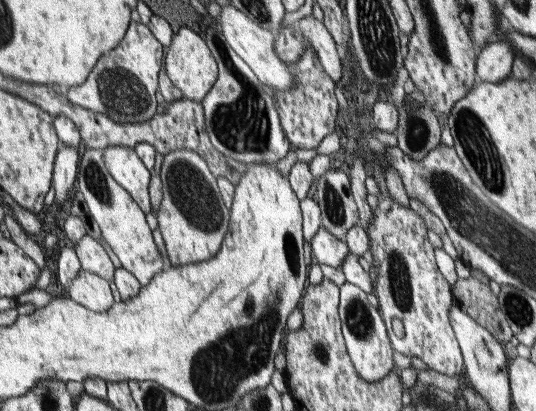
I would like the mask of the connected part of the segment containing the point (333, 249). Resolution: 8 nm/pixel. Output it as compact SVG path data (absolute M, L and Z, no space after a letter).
M322 225L318 227L318 231L314 233L314 237L310 239L310 249L312 249L312 257L316 259L316 263L320 265L328 265L328 267L340 267L342 261L348 257L350 249L348 245L338 239L338 237L332 237Z

